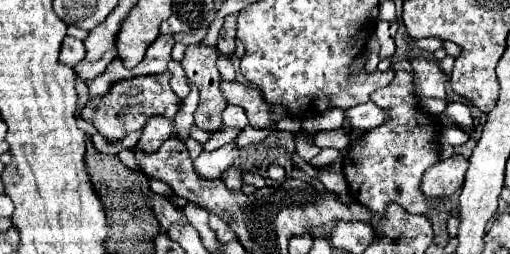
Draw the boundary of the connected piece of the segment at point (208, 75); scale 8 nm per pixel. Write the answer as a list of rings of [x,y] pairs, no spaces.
[[[191,44],[185,50],[181,66],[199,90],[199,106],[195,110],[195,124],[201,130],[217,132],[223,128],[221,112],[227,100],[221,92],[221,74],[217,70],[217,48],[205,44]]]

